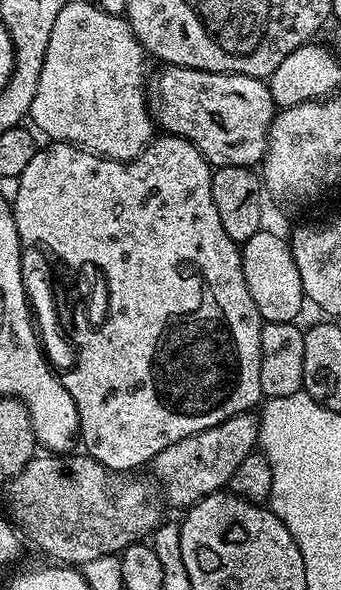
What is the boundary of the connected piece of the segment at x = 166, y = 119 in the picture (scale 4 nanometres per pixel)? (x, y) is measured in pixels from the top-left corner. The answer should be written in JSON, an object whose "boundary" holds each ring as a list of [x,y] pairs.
{"boundary":[[[171,65],[159,69],[150,83],[148,109],[167,134],[190,140],[213,168],[255,168],[263,160],[268,130],[278,110],[265,80]]]}

